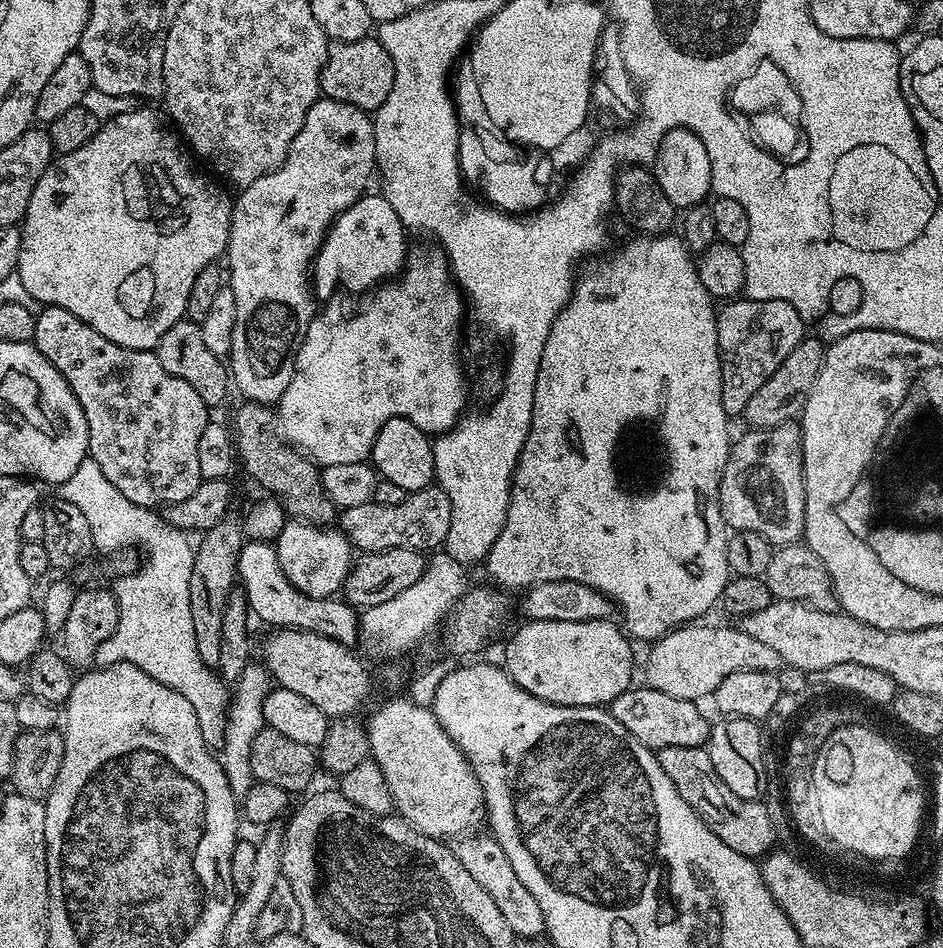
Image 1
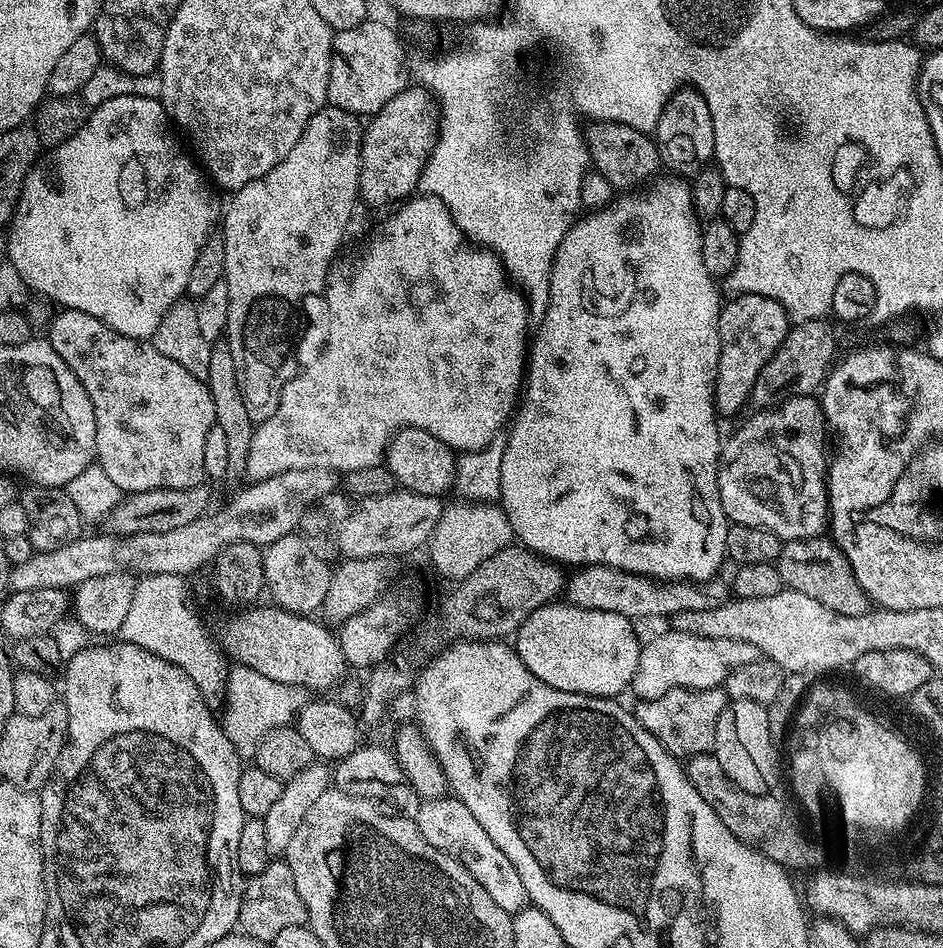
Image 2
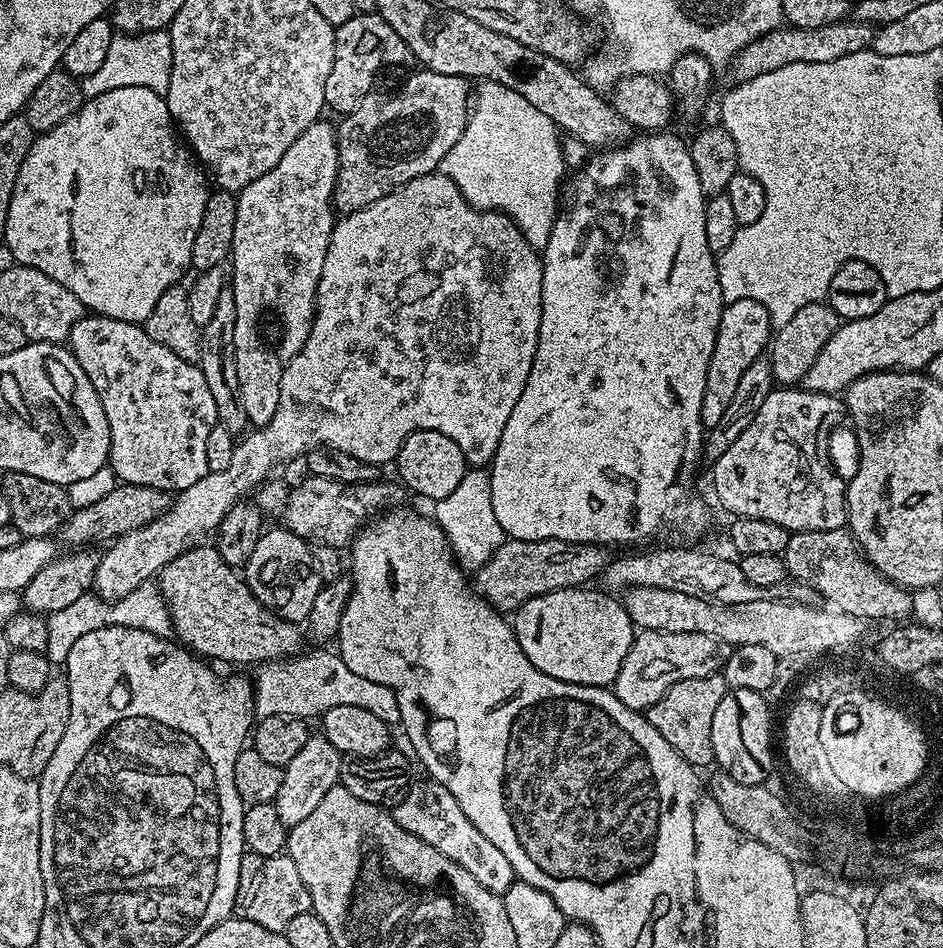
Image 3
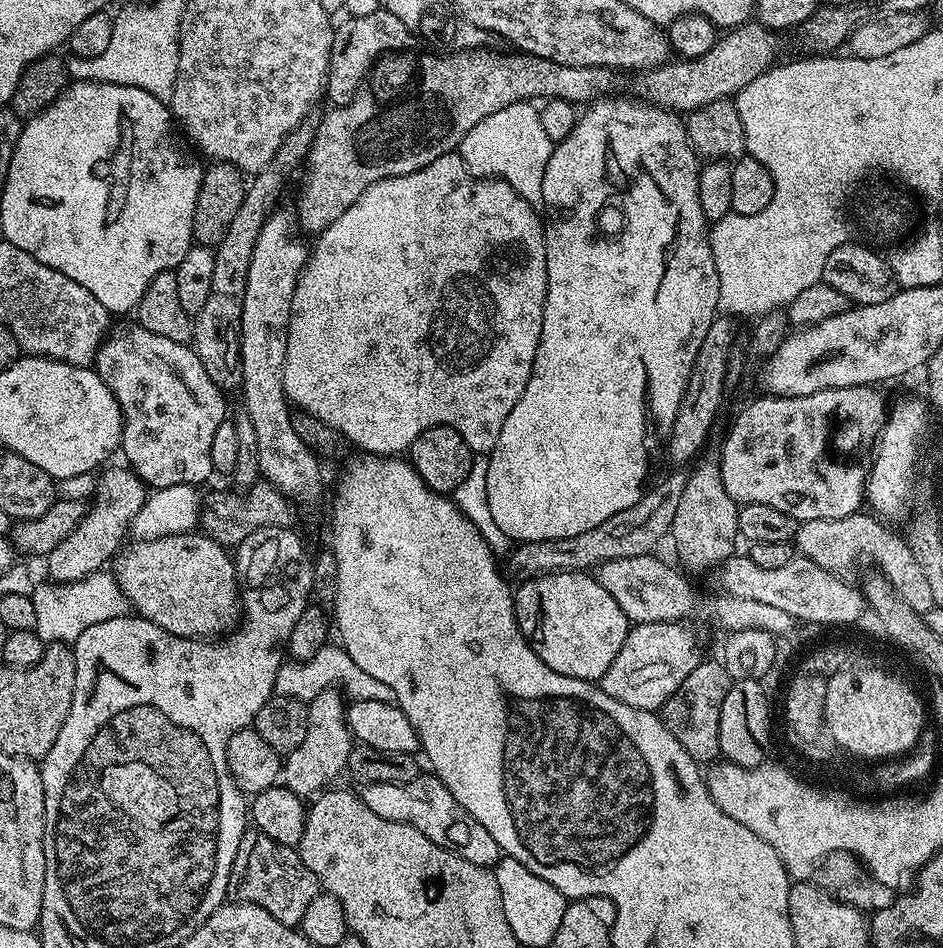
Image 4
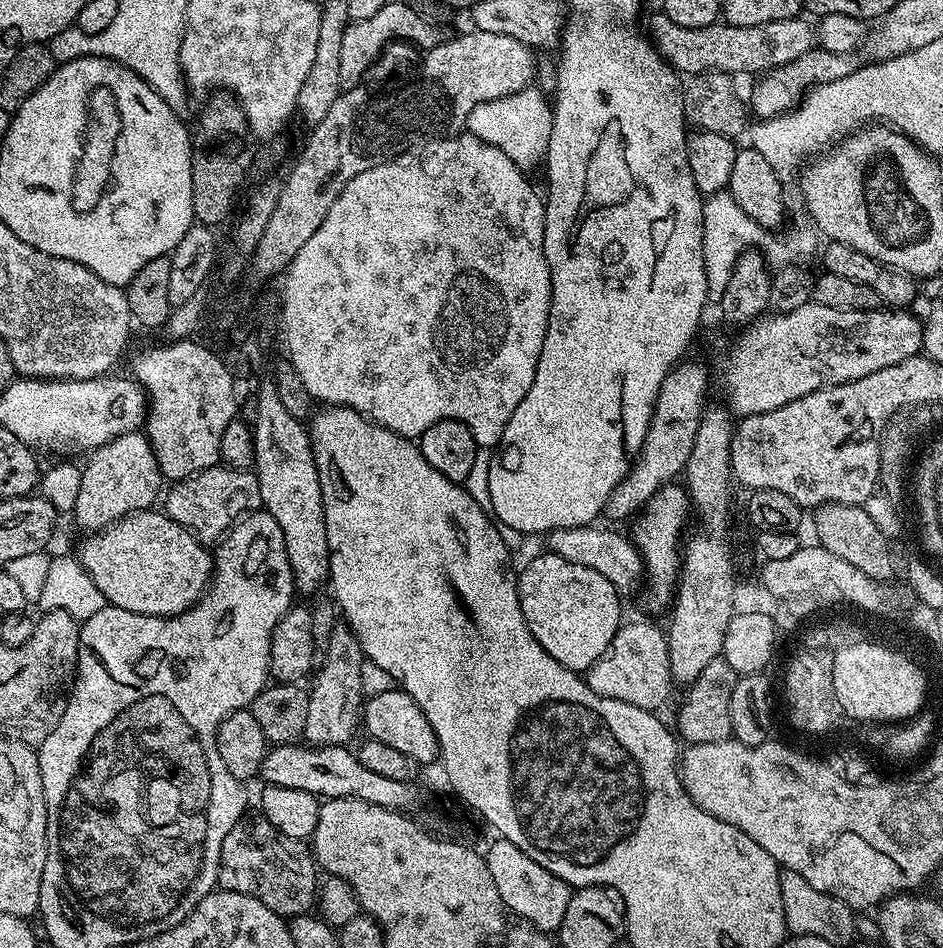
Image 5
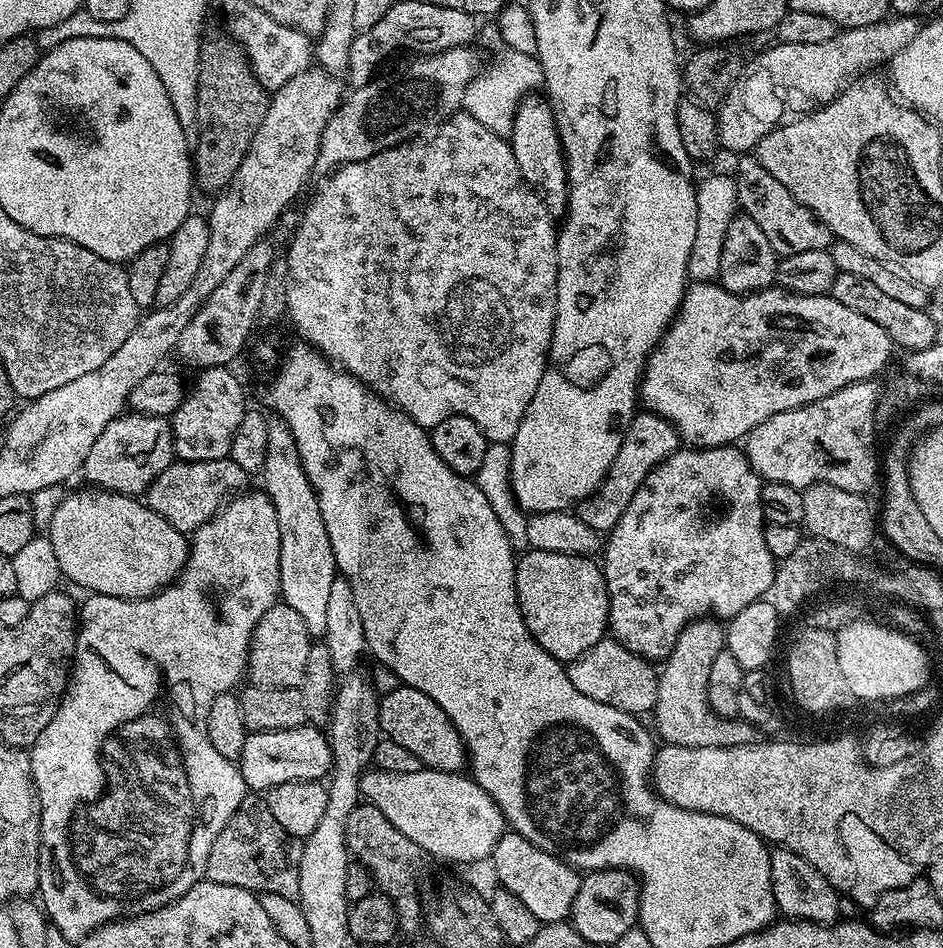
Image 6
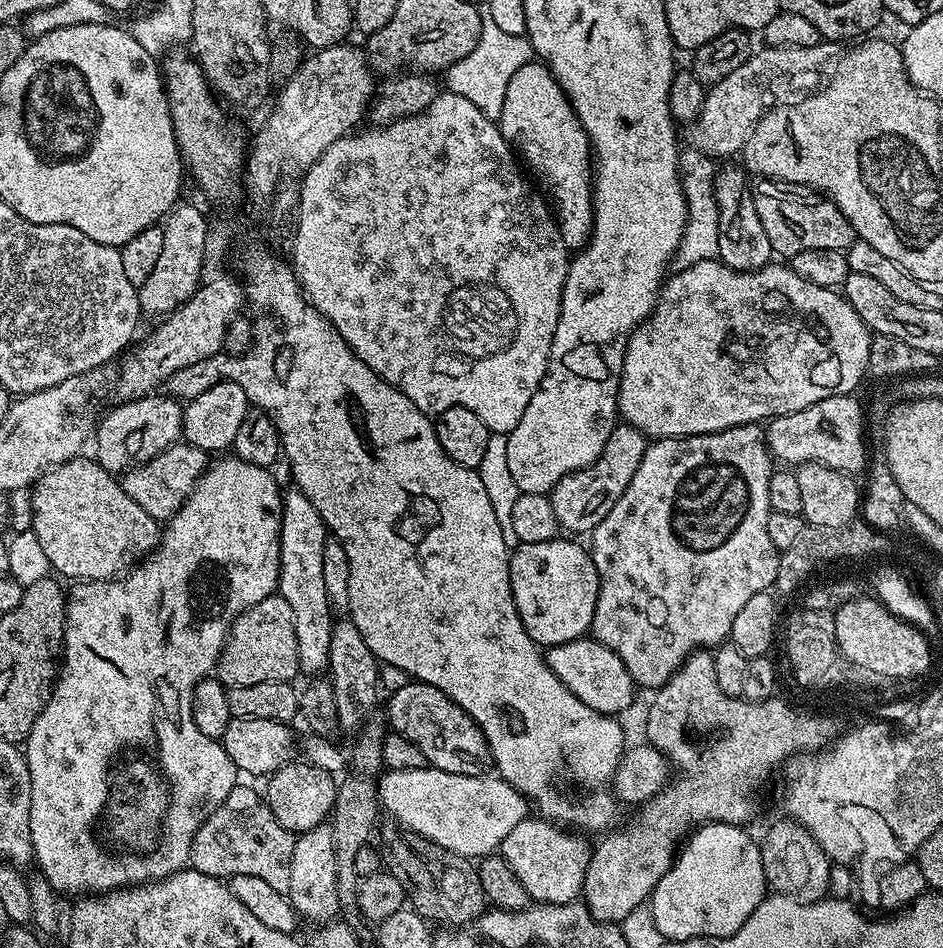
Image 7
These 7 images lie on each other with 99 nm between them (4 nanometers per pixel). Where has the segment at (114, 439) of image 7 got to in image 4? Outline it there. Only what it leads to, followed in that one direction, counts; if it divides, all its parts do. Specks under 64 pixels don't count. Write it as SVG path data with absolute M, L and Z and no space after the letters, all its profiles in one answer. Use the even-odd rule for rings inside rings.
M127 466L112 467L105 467L99 473L95 493L91 497L90 507L85 511L82 522L78 522L74 531L65 540L58 542L58 546L54 546L54 550L46 557L48 572L52 575L49 577L55 583L78 582L80 579L86 579L88 575L101 571L107 565L104 563L108 559L109 563L121 551L129 535L132 519L146 502L149 489L144 481L139 480L135 472Z

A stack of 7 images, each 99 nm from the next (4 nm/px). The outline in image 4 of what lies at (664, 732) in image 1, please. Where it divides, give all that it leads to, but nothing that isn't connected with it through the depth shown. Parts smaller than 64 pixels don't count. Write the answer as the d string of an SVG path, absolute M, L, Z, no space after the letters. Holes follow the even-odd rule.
M704 658L697 668L690 670L690 678L686 678L686 682L682 682L682 686L678 686L664 703L662 719L666 730L678 738L682 750L686 750L686 754L701 766L711 765L720 756L722 702L726 702L726 694L733 683L719 659Z

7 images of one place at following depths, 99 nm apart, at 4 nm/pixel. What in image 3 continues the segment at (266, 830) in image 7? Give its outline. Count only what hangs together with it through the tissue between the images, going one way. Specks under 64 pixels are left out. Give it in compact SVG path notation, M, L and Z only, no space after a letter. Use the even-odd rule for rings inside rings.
M245 851L240 867L240 881L236 895L235 915L242 920L258 922L266 930L284 932L298 914L312 911L310 890L298 875L298 866L286 854L259 856L258 853Z

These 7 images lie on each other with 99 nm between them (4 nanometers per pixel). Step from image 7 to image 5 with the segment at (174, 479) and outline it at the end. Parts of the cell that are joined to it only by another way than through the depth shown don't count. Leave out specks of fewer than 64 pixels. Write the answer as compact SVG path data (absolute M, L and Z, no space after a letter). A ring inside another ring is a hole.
M227 466L207 468L190 478L175 481L169 488L172 489L169 492L167 489L162 500L164 515L201 542L219 541L237 520L261 507L258 478L252 470Z

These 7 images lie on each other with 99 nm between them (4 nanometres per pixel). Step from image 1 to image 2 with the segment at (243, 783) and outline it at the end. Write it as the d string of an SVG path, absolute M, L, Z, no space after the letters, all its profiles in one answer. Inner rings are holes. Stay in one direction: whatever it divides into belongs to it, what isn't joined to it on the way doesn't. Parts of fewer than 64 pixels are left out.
M233 663L228 670L225 688L225 702L222 706L220 725L230 738L236 753L241 759L250 760L256 755L257 743L270 730L287 727L293 723L302 706L308 703L308 689L294 686L292 683L274 682L263 677L248 666Z

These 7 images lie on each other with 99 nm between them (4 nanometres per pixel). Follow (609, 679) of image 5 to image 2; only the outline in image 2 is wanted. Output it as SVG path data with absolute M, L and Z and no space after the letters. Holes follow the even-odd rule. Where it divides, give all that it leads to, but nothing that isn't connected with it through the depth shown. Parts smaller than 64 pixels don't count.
M667 630L661 636L645 643L640 650L638 668L634 670L634 678L630 685L631 691L637 692L640 700L658 698L671 688L718 688L721 687L729 674L738 670L738 666L746 666L749 662L761 659L760 652L750 646L750 642L734 642L730 638L702 638L698 634L686 634L675 630Z

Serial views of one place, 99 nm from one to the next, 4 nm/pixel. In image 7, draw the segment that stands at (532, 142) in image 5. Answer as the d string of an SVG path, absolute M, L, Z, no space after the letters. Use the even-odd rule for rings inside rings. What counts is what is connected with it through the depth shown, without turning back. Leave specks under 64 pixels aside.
M485 19L478 46L474 46L474 50L470 50L466 58L458 58L458 62L446 69L447 91L462 94L462 98L474 102L474 106L478 106L478 110L482 110L486 118L499 121L502 102L506 102L506 86L510 86L510 78L514 78L514 74L518 74L522 66L533 63L533 60L532 43L528 41L527 35L506 34L497 23Z

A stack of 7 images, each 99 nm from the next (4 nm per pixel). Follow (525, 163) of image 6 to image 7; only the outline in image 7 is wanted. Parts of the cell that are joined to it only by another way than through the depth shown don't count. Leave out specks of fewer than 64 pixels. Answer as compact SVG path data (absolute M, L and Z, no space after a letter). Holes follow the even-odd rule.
M533 62L522 66L510 86L506 86L506 102L502 102L502 114L498 121L500 133L514 149L517 157L524 156L527 171L536 175L535 183L544 187L543 195L554 209L554 219L560 225L560 237L569 250L579 250L588 242L592 230L592 177L594 175L594 153L588 142L588 135L580 126L576 111L568 95L560 88L555 74L543 62Z

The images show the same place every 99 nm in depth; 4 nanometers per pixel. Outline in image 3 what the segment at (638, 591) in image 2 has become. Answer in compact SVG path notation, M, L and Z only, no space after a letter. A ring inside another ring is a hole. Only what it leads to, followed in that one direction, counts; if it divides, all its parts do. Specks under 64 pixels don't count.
M684 546L688 548L656 548L653 552L640 552L637 556L622 556L618 560L616 558L611 559L604 567L604 575L602 577L603 587L607 589L609 593L620 594L625 590L634 587L634 588L661 588L662 590L676 590L678 594L690 594L690 598L702 598L703 600L712 600L715 604L737 604L738 602L754 602L755 600L765 599L766 592L765 589L754 586L750 582L746 582L746 574L742 574L739 563L735 559L732 560L723 560L720 556L711 556L708 552L695 552L695 547Z

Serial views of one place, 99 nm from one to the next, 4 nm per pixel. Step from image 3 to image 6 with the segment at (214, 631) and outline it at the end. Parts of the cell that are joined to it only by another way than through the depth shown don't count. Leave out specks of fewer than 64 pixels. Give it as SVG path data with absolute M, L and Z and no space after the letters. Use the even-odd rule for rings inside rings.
M95 486L83 487L69 496L59 497L46 529L50 546L54 548L54 558L58 560L60 574L65 581L85 588L83 591L88 594L140 600L144 596L153 596L180 575L190 547L185 533L170 526L166 518L154 514L154 510L150 510L143 499L105 492Z

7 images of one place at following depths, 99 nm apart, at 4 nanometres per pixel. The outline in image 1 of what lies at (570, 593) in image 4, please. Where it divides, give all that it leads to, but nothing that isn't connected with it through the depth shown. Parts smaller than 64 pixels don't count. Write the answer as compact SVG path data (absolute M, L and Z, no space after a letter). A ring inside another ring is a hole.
M611 619L587 620L586 622L538 622L537 620L530 620L521 623L521 628L509 638L508 645L504 648L503 667L508 675L512 677L513 682L518 686L522 686L522 690L526 690L534 698L542 698L546 702L554 702L558 706L590 706L591 708L599 708L611 705L612 700L618 698L618 694L627 692L634 684L634 680L632 680L633 641L629 639L619 623L612 623Z

